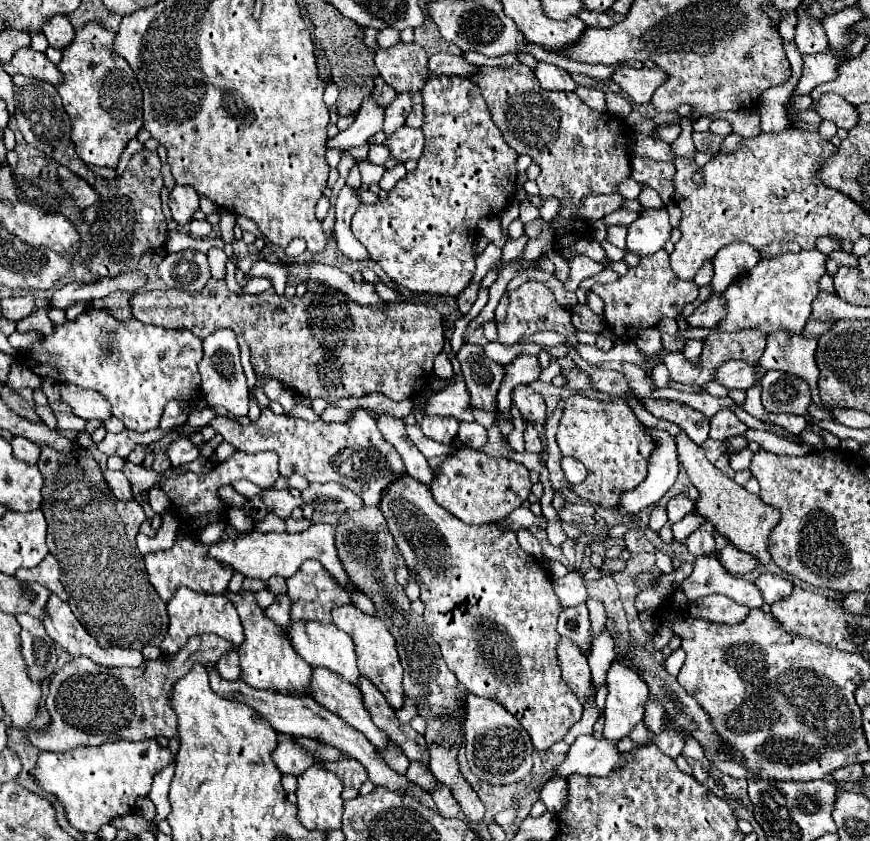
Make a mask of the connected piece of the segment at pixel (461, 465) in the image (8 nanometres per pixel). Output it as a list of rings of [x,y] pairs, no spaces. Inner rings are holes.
[[[456,449],[434,471],[430,485],[434,501],[468,525],[504,521],[532,493],[528,469],[512,459],[490,457],[478,449]]]

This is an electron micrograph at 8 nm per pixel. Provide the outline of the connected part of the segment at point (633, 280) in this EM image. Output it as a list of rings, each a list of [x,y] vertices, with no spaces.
[[[658,251],[652,257],[642,257],[634,269],[618,277],[614,283],[594,283],[592,291],[604,301],[604,321],[618,337],[636,337],[644,329],[654,327],[660,319],[676,319],[682,307],[694,303],[698,297],[698,285],[694,281],[680,281],[672,273],[668,263],[668,253]]]

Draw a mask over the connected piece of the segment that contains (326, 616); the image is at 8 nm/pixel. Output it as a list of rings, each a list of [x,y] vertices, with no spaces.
[[[314,559],[305,561],[296,575],[286,579],[286,585],[288,585],[288,597],[290,597],[290,621],[292,623],[298,623],[298,621],[318,621],[318,623],[332,623],[332,615],[330,611],[336,609],[336,607],[342,607],[342,605],[352,605],[352,597],[350,593],[340,587],[334,577],[328,573],[328,571],[322,567],[322,564]]]

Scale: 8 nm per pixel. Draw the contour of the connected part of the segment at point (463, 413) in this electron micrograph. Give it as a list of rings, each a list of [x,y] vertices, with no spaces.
[[[458,379],[456,385],[434,393],[424,405],[424,415],[454,417],[458,421],[474,421],[470,411],[470,397],[464,381]]]

